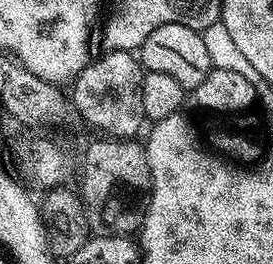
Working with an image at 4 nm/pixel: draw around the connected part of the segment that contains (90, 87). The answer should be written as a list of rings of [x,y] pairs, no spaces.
[[[107,50],[103,55],[92,57],[87,66],[70,83],[69,102],[80,114],[88,127],[96,126],[104,130],[104,135],[115,140],[131,140],[145,126],[141,108],[141,84],[143,83],[143,63],[129,50]]]

